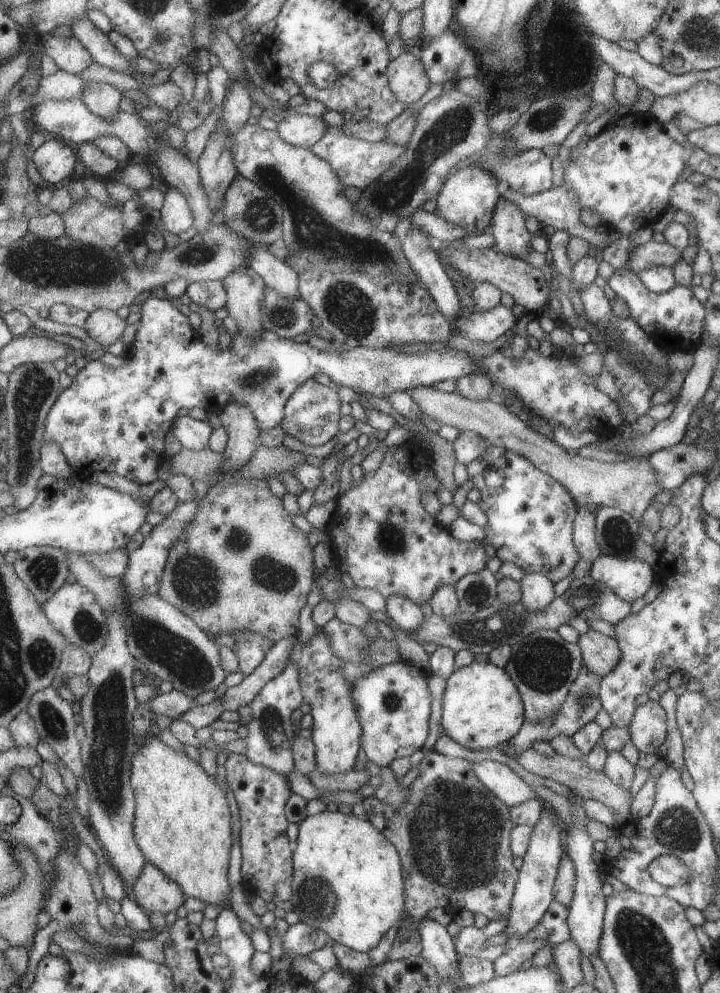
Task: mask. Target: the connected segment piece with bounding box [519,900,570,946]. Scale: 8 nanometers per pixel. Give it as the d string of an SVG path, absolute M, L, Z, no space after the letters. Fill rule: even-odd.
M552 900L539 922L519 941L539 939L540 941L547 941L551 946L565 942L570 938L566 923L567 915L568 906Z

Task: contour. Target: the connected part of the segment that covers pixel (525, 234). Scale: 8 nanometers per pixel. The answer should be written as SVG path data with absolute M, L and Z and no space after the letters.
M503 192L499 194L499 198L496 200L489 224L489 232L494 238L494 245L497 252L503 254L510 254L507 256L524 258L531 251L528 247L528 243L531 238L531 234L525 229L524 214L519 210L519 207L509 199L503 197Z

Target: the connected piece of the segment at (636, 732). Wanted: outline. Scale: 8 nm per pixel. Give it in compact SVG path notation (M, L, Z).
M651 699L637 705L633 711L631 722L628 724L628 729L630 741L638 752L654 755L658 746L665 741L665 710L657 701Z

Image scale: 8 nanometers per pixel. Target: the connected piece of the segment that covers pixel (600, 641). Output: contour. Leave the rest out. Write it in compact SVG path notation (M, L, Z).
M589 628L577 637L575 643L580 648L582 664L600 677L606 675L619 660L620 650L614 637Z

